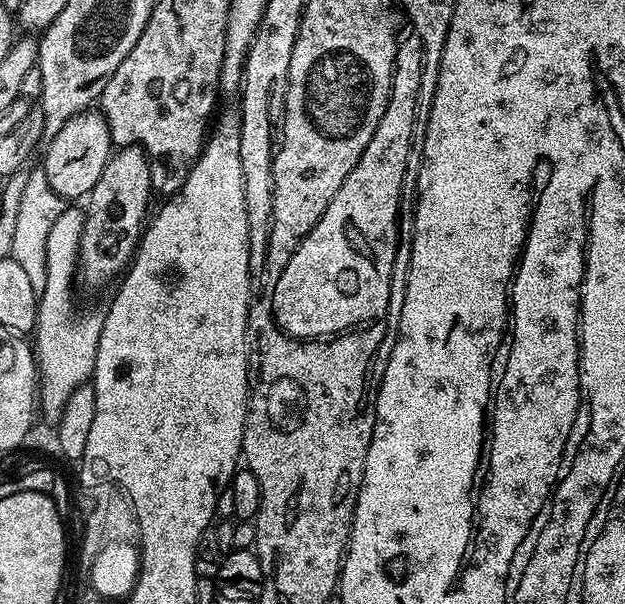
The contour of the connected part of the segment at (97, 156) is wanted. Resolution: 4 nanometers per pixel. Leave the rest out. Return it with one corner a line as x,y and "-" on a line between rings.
101,112
78,113
72,119
68,119
68,123
64,123
64,127
60,127
60,131
56,131
54,137
49,138
45,149
44,168
52,191
65,199
85,198
92,191
92,187
96,187
96,179
100,179
106,161
112,156
108,123

